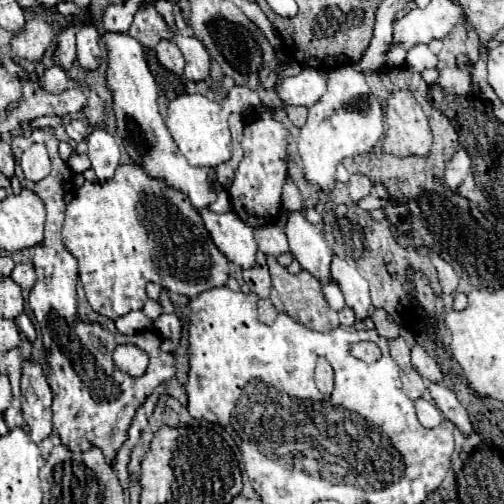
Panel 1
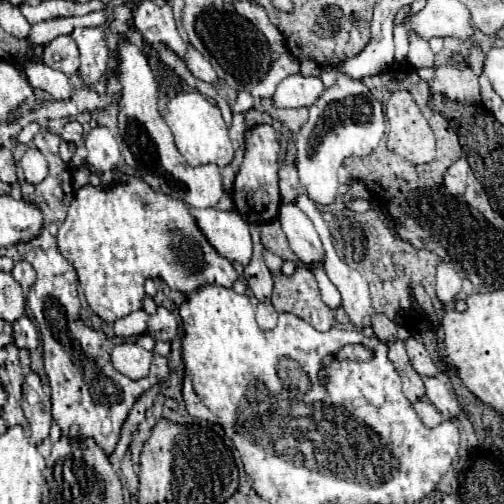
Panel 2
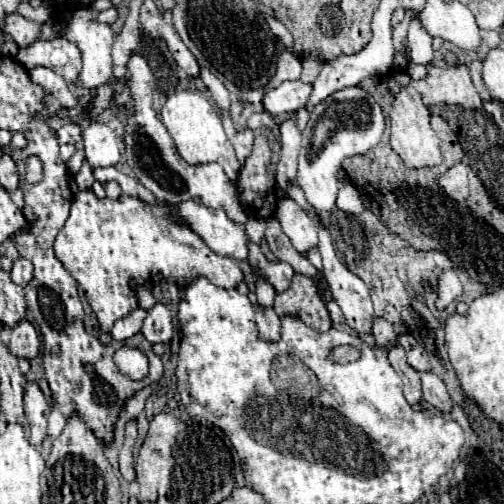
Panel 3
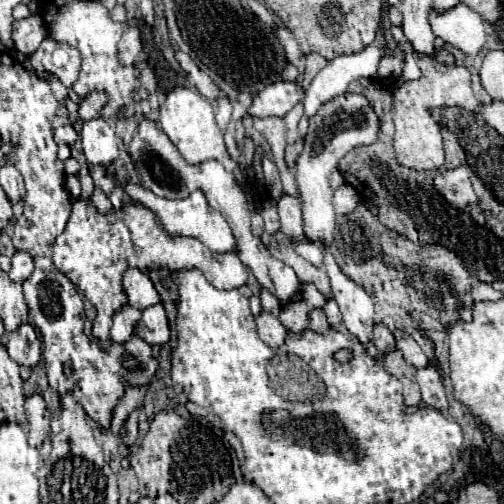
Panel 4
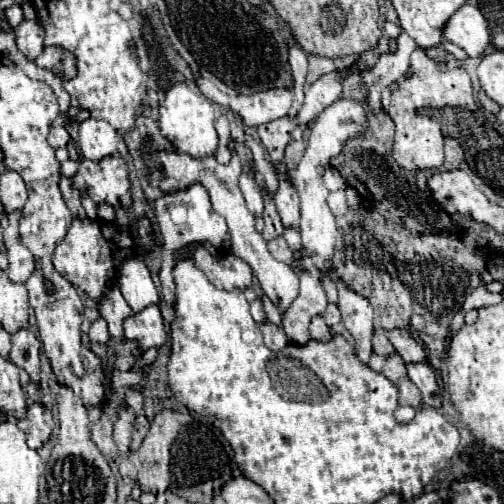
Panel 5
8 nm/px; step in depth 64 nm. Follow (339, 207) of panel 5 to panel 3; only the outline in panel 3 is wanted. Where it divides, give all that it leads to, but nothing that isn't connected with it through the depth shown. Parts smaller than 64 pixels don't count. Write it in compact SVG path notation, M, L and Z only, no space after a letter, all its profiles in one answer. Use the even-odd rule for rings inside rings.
M342 182L338 198L336 198L336 206L338 206L338 210L342 210L346 214L360 214L364 210L362 196L350 182Z

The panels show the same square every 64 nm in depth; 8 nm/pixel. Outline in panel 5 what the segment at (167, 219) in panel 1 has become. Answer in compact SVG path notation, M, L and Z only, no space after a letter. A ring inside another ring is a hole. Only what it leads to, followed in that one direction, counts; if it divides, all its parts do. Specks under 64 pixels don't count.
M74 218L66 238L56 246L52 262L54 262L54 268L66 280L70 280L74 286L84 290L92 300L100 300L110 278L116 276L118 266L124 262L124 258L132 256L132 244L136 248L144 248L144 250L152 248L150 222L146 218L142 218L138 222L138 230L136 230L134 236L122 234L122 230L114 224L106 224L106 222L100 222L100 220L88 220L88 218L86 220ZM192 244L194 246L194 260L196 266L200 270L204 270L204 274L212 280L212 284L216 288L224 288L224 290L234 290L234 288L248 288L252 284L252 268L240 260L234 254L224 254L220 258L210 256L208 252L204 252L204 248L200 248L200 244ZM98 318L96 322L92 322L92 326L88 330L88 338L90 338L90 342L98 342L98 344L106 344L110 340L108 326L106 326L104 318Z

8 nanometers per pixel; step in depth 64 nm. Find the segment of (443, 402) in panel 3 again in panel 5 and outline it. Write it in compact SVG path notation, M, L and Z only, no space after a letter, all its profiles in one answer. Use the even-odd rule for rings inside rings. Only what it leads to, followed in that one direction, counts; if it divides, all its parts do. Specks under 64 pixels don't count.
M410 362L406 364L408 370L408 378L418 386L418 390L422 392L422 402L432 406L432 408L440 408L442 400L440 400L440 388L438 388L438 380L434 376L434 370L428 362Z

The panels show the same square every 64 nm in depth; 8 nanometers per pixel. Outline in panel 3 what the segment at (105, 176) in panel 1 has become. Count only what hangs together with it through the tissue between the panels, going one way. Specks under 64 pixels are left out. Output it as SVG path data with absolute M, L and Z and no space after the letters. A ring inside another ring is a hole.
M92 120L90 126L82 132L86 160L92 168L98 166L114 166L120 160L118 138L108 124Z

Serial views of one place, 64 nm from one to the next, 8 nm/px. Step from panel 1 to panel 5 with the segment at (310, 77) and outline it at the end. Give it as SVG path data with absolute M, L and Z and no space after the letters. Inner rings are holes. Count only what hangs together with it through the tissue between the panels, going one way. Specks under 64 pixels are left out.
M288 88L266 90L250 96L236 96L230 108L242 118L246 128L254 128L286 116L292 106L292 96L294 94Z

